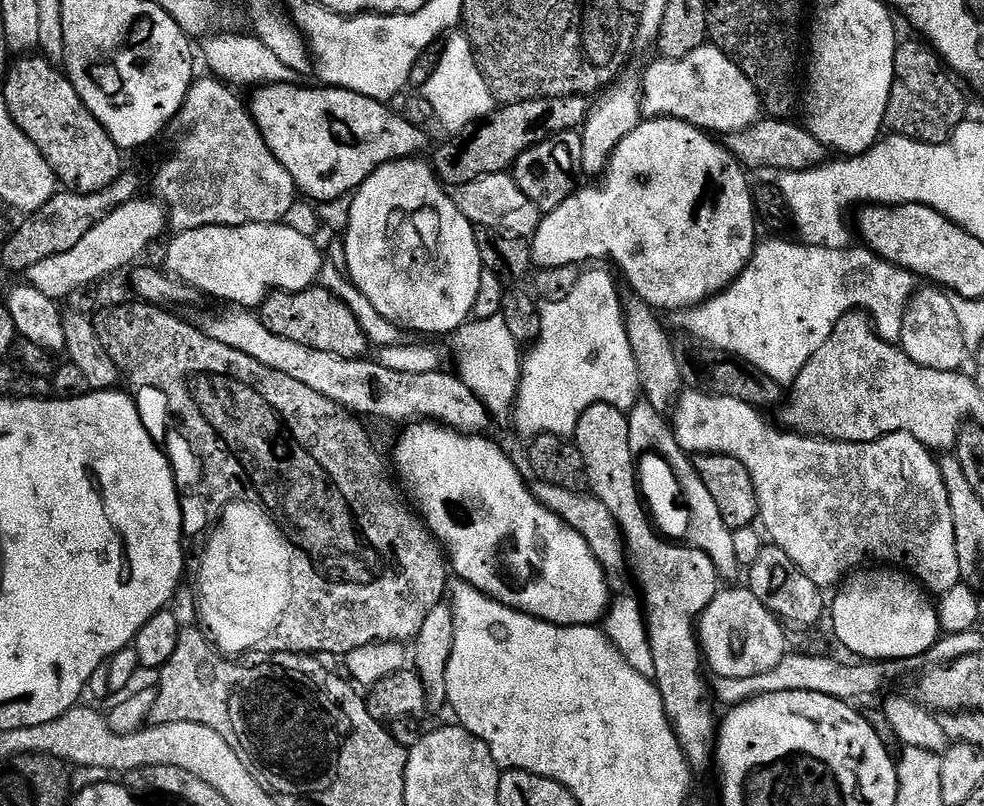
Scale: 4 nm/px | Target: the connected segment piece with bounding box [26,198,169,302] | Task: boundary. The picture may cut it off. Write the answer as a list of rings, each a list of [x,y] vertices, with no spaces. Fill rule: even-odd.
[[[137,198],[118,206],[111,214],[102,217],[85,234],[82,242],[65,253],[54,254],[38,262],[38,266],[30,266],[26,274],[27,283],[42,290],[42,294],[46,294],[51,300],[64,302],[67,296],[74,295],[79,288],[84,288],[127,264],[135,265],[135,260],[163,234],[164,228],[169,227],[165,205],[156,198],[144,199]]]

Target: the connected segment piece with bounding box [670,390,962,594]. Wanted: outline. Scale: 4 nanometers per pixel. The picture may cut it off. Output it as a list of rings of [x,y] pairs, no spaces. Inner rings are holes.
[[[684,390],[676,397],[674,407],[670,412],[672,432],[676,435],[676,441],[684,447],[689,454],[707,454],[709,456],[729,456],[738,458],[746,470],[750,470],[750,478],[754,482],[754,490],[758,494],[760,503],[759,523],[764,523],[768,536],[775,547],[786,550],[790,558],[814,582],[821,590],[835,589],[845,578],[853,575],[857,570],[863,569],[867,560],[876,566],[891,566],[896,570],[903,570],[907,575],[915,578],[929,593],[943,594],[954,590],[956,584],[961,583],[960,563],[954,546],[954,514],[950,512],[950,498],[946,494],[946,482],[940,473],[940,465],[937,457],[923,444],[917,436],[908,432],[892,432],[880,440],[871,440],[865,444],[848,444],[844,440],[829,440],[815,436],[797,434],[791,430],[781,430],[779,427],[771,428],[763,420],[757,409],[751,408],[746,402],[738,402],[734,398],[722,398],[711,396],[703,390]]]

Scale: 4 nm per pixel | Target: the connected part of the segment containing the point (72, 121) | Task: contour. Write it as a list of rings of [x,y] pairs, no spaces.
[[[28,54],[9,67],[4,80],[2,98],[10,110],[10,118],[38,146],[50,162],[57,181],[74,192],[97,192],[119,178],[122,171],[122,149],[110,138],[98,118],[82,102],[78,90],[67,75],[51,60],[40,54]]]

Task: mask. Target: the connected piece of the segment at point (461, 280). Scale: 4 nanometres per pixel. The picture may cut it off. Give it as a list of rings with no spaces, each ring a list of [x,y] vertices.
[[[409,158],[406,160],[394,160],[390,164],[384,164],[373,172],[366,182],[356,189],[351,197],[352,209],[348,212],[348,233],[342,236],[345,250],[346,275],[352,284],[358,288],[370,300],[371,305],[378,314],[395,324],[397,328],[405,333],[425,332],[428,336],[444,336],[456,333],[460,327],[469,322],[473,315],[472,307],[476,304],[476,299],[480,296],[480,283],[486,277],[486,269],[482,258],[478,254],[476,245],[476,228],[460,213],[460,208],[455,199],[450,195],[449,189],[440,183],[440,178],[436,174],[435,167],[431,163],[423,164],[420,158]]]

